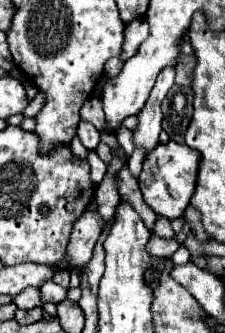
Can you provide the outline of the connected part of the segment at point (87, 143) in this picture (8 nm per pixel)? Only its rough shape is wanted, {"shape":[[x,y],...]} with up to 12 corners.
{"shape":[[81,120],[77,126],[79,140],[89,150],[99,144],[99,130]]}

